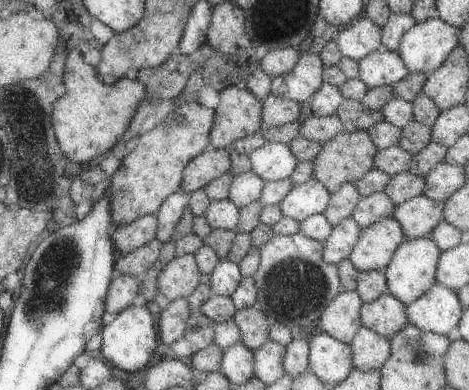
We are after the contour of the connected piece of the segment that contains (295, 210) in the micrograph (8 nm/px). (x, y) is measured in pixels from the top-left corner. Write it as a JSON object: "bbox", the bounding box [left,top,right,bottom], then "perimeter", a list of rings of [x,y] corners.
{"bbox":[278,178,331,223],"perimeter":[[[313,178],[293,185],[290,192],[278,203],[282,217],[301,223],[307,216],[323,213],[331,194]]]}

